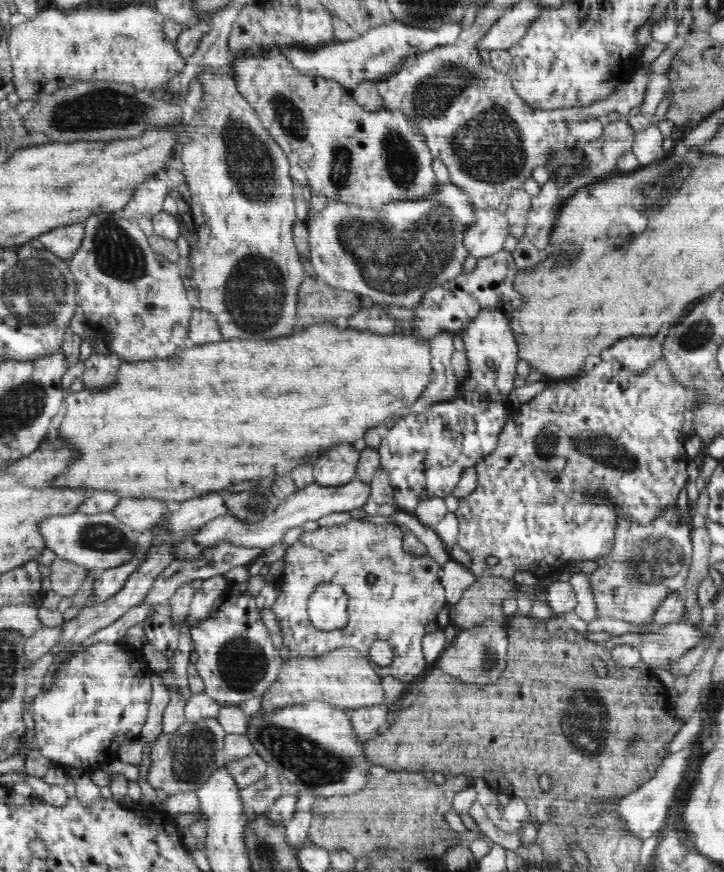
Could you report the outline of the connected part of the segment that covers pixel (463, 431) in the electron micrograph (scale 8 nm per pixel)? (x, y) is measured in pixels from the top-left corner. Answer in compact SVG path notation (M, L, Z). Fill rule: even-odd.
M480 309L476 318L462 331L462 338L471 373L460 383L457 397L453 401L433 404L421 413L400 417L393 427L383 431L377 451L382 469L388 473L390 485L395 488L394 503L399 510L412 512L425 498L450 496L458 486L462 472L476 466L479 460L496 450L498 434L502 432L502 426L506 426L506 418L512 412L510 392L515 388L518 346L507 316L500 310Z

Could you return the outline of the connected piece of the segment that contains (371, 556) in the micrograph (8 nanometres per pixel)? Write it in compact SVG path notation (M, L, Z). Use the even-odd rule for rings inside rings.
M353 519L351 521L346 522L342 525L334 525L332 527L318 527L316 530L312 532L304 531L298 540L290 545L285 554L283 555L284 560L284 571L277 579L279 581L279 593L278 599L274 606L272 606L271 610L276 615L278 622L280 623L280 627L282 628L282 640L284 647L288 648L291 656L296 657L320 657L326 655L328 652L337 649L355 649L358 651L363 658L366 658L370 665L374 668L378 675L382 676L394 676L398 680L401 680L405 684L409 684L411 682L419 681L419 676L424 676L424 672L426 672L426 668L428 668L428 661L424 659L424 651L422 651L422 638L426 636L426 634L430 634L430 632L443 632L444 628L448 628L451 623L450 612L451 605L446 600L446 592L444 586L441 582L441 571L443 567L440 566L440 563L436 562L430 555L422 555L418 556L404 550L402 546L402 542L404 542L404 533L402 533L402 529L400 529L399 525L392 525L391 523L385 525L375 525L369 523L368 521L361 521L360 519ZM368 574L372 574L376 579L376 582L371 586L367 583ZM324 583L336 583L342 586L342 591L348 595L348 626L346 628L342 628L342 630L330 630L330 632L325 632L324 630L316 629L316 626L311 622L311 619L308 615L308 602L310 596L318 589L319 586L322 586ZM374 640L386 640L390 647L392 647L392 651L394 652L394 658L392 663L389 666L378 666L376 662L371 660L370 656L370 647Z

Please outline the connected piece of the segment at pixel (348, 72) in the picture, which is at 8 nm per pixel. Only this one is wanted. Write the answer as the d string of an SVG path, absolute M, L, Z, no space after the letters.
M393 19L391 23L370 27L365 33L360 34L352 41L335 40L314 52L304 51L296 47L276 46L275 48L280 49L280 53L284 53L286 59L298 71L332 79L352 92L362 81L377 81L392 74L397 70L403 58L408 55L428 52L434 50L435 47L452 46L458 40L461 32L462 24L460 21L444 23L438 28L428 29L406 25L398 19Z

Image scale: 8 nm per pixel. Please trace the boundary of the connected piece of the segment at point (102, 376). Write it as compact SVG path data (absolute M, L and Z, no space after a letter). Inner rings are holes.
M92 351L84 363L85 368L82 376L85 389L108 388L110 384L114 384L117 370L122 363L126 363L126 360L110 351L107 353Z

